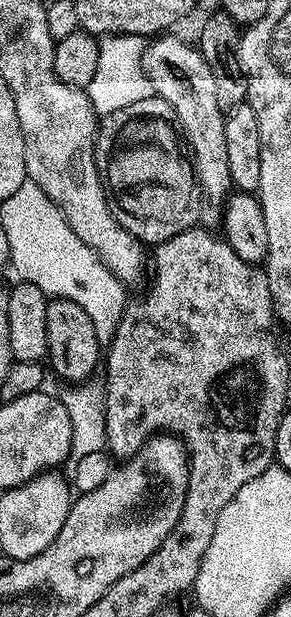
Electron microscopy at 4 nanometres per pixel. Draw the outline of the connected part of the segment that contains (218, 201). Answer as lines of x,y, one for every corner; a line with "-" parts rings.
167,33
156,47
152,46
145,56
147,74
151,80
154,94
160,99
169,101
179,118
179,125
183,138
191,153
191,159
195,163
195,174
199,177
199,189
203,197
203,210
201,223
204,228
215,229
220,226
221,216
225,210
228,195
232,194
233,184
229,175
229,157
225,146
225,112
217,105
217,89
213,86
213,73
205,61
205,57
199,52
198,46
186,43
183,39

